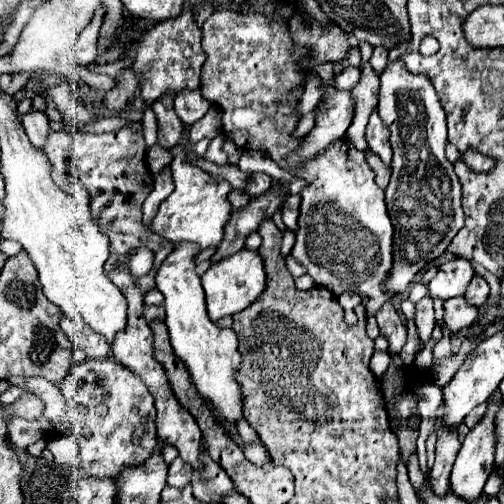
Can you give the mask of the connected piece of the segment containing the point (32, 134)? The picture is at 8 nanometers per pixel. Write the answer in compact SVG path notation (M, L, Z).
M28 112L24 118L22 118L22 124L24 124L24 130L28 134L28 140L36 146L36 148L44 148L46 140L48 140L48 134L50 134L50 126L48 126L48 118L44 112Z

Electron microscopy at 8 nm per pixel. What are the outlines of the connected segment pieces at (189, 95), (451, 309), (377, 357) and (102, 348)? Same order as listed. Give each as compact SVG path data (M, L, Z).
M200 88L178 92L174 98L174 110L180 116L180 120L188 126L200 120L208 108L210 108L210 102L200 96Z
M456 296L448 302L444 302L444 326L450 330L450 332L456 332L456 330L464 330L468 328L474 320L476 320L476 314L478 310L474 306L470 306L464 296Z
M374 351L369 366L376 378L381 377L386 372L391 360L387 351Z
M66 316L62 318L60 326L68 334L68 338L72 340L72 344L78 346L80 350L84 350L88 358L100 360L100 358L106 358L106 354L110 352L110 344L104 340L104 336L96 334L92 328L78 326L72 320L68 320Z

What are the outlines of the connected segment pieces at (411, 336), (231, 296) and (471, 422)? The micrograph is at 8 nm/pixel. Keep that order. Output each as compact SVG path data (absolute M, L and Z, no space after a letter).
M406 320L407 327L407 341L400 352L400 358L403 364L406 366L411 366L416 358L416 350L419 343L419 337L416 331L416 326L414 320Z
M242 248L234 256L228 256L220 262L212 264L202 276L202 288L206 292L206 306L208 306L210 320L216 322L224 316L232 316L232 314L248 308L262 294L264 286L266 286L264 264L256 250Z
M484 402L480 406L476 406L466 418L464 418L464 428L474 428L480 422L480 416L484 416L484 410L488 410L490 402Z

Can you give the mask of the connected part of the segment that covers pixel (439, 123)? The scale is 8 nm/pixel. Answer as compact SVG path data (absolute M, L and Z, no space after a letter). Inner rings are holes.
M400 58L388 62L386 70L380 74L378 114L392 132L390 144L394 150L386 204L396 234L394 268L386 280L386 288L394 294L402 294L414 276L446 250L456 232L464 226L464 212L454 164L444 154L448 142L446 112L428 76L408 72Z

